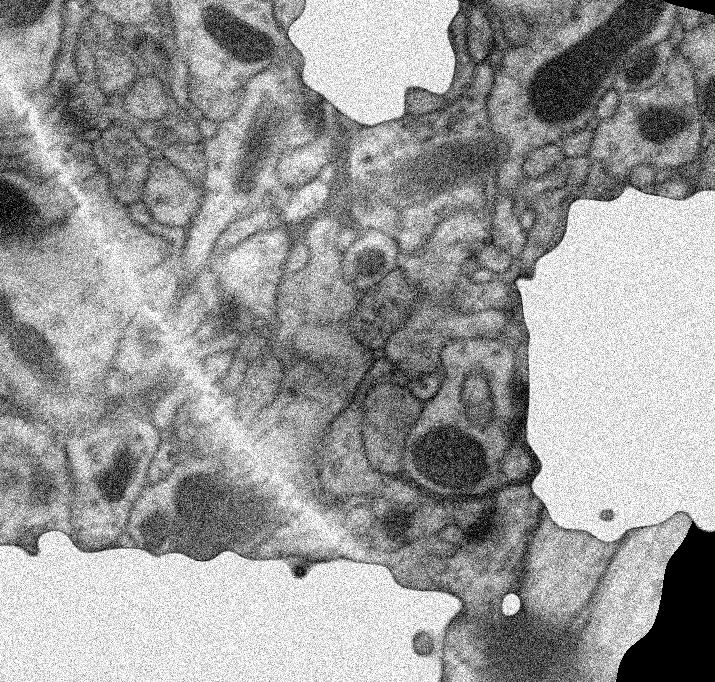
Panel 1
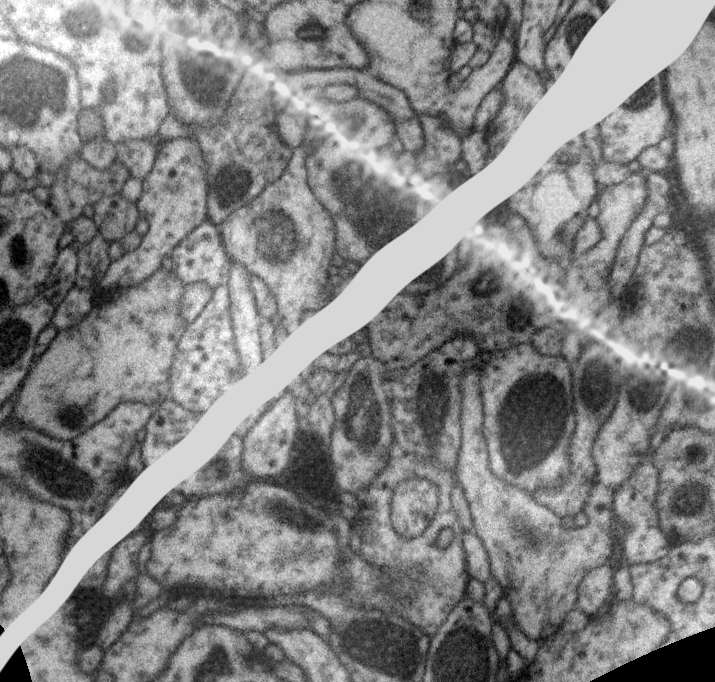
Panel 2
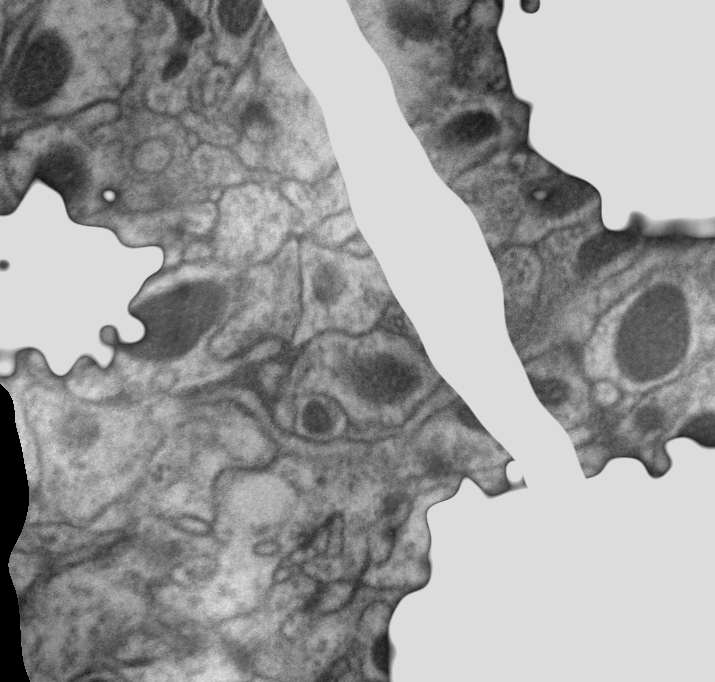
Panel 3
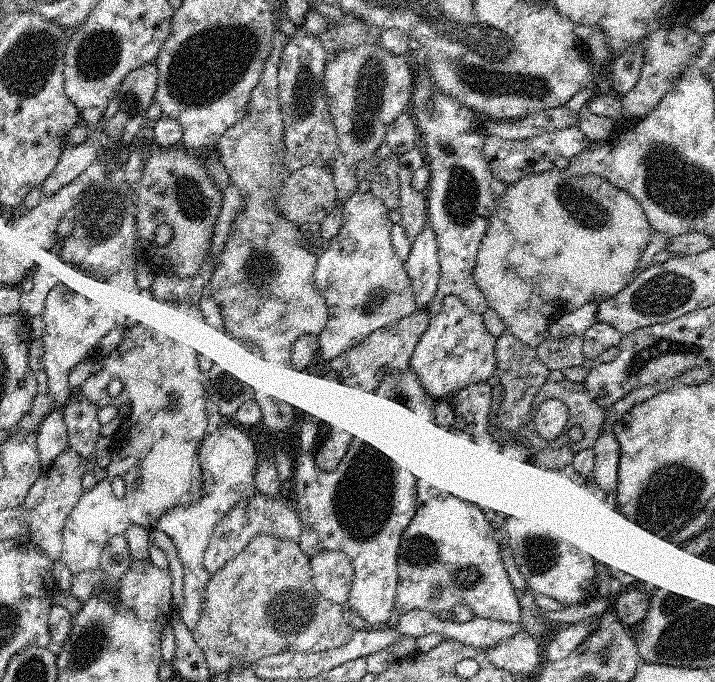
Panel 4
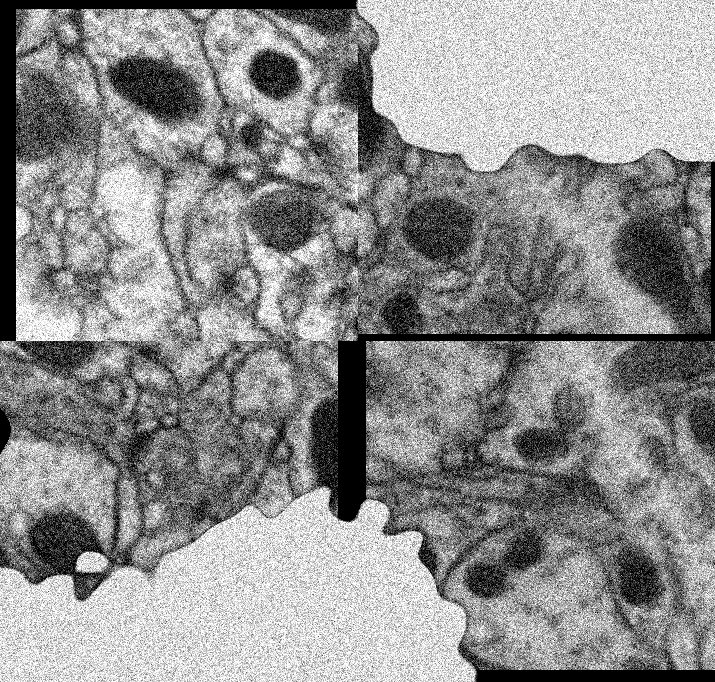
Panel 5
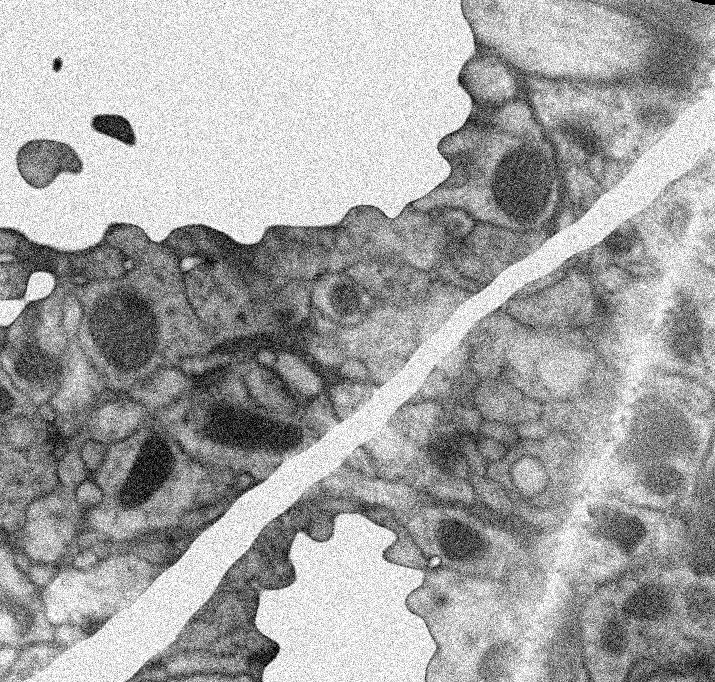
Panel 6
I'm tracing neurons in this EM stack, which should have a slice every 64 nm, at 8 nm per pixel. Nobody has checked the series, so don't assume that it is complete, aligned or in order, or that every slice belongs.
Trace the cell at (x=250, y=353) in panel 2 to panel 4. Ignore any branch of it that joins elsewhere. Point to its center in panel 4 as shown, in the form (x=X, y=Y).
(x=422, y=269)

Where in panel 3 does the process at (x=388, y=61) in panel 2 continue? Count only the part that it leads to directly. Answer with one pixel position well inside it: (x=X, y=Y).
(x=282, y=502)

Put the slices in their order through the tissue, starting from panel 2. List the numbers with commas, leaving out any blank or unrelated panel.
2, 3, 4, 5, 6, 1

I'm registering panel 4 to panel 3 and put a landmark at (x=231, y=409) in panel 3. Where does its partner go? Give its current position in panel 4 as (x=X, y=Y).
(x=264, y=466)

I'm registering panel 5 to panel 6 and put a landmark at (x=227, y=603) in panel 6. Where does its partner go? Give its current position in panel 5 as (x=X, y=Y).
(x=188, y=491)

